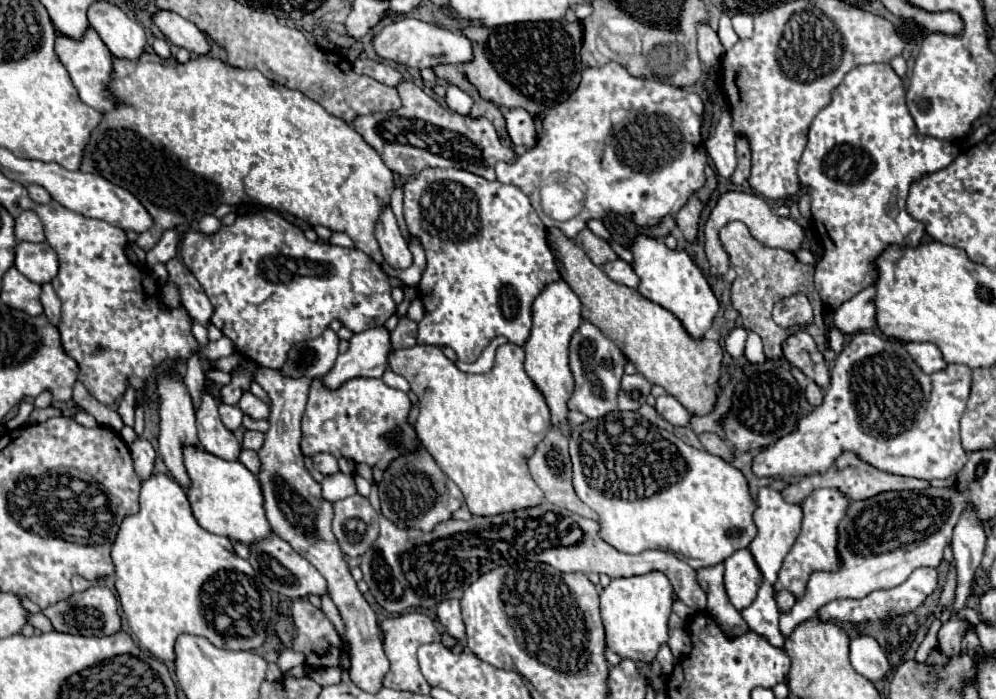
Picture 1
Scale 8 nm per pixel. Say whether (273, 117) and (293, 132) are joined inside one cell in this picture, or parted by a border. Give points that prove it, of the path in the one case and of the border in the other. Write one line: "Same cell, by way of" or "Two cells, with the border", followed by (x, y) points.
Same cell, by way of (283, 124)

